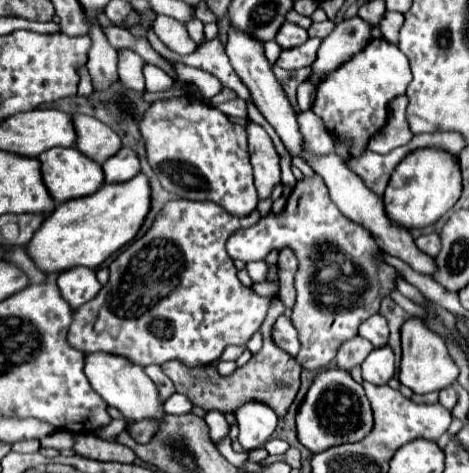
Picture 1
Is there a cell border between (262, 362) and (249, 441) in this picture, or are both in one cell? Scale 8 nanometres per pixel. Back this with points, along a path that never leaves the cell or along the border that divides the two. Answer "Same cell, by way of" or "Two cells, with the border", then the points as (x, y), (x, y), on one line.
Two cells, with the border (234, 414), (241, 405), (244, 405), (247, 401), (255, 400), (270, 405), (280, 418)

